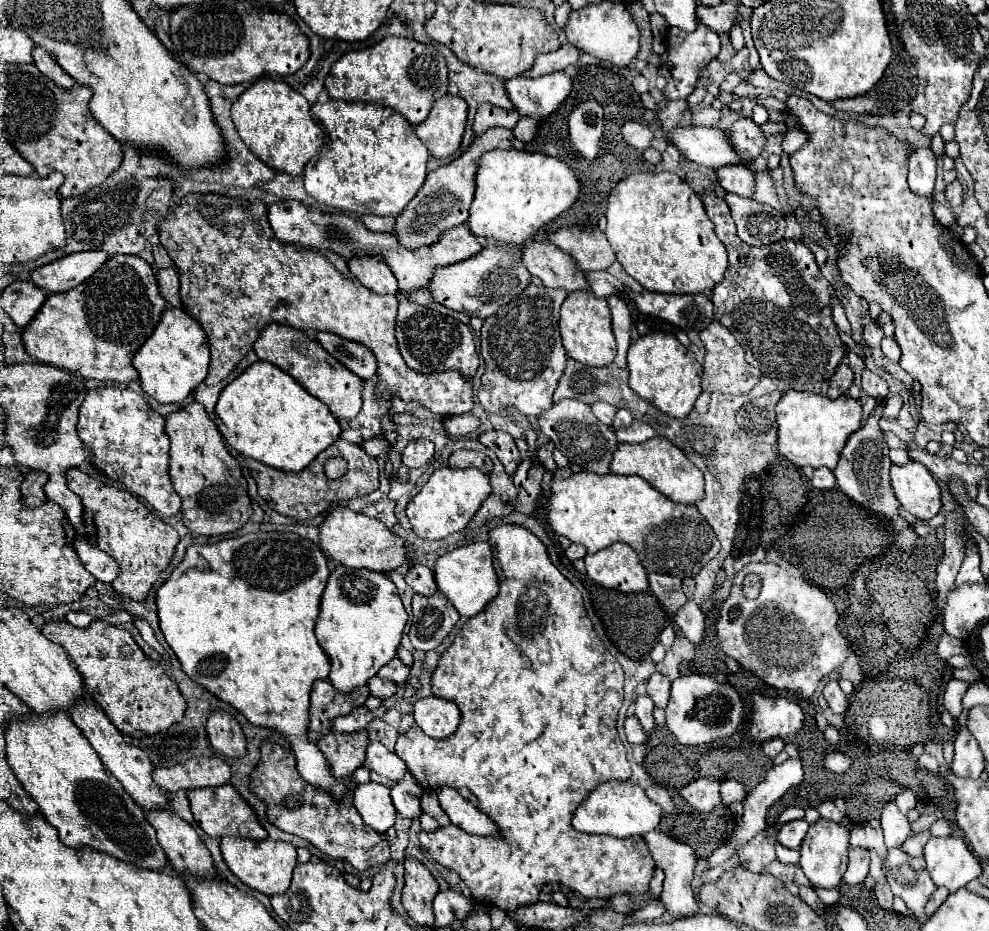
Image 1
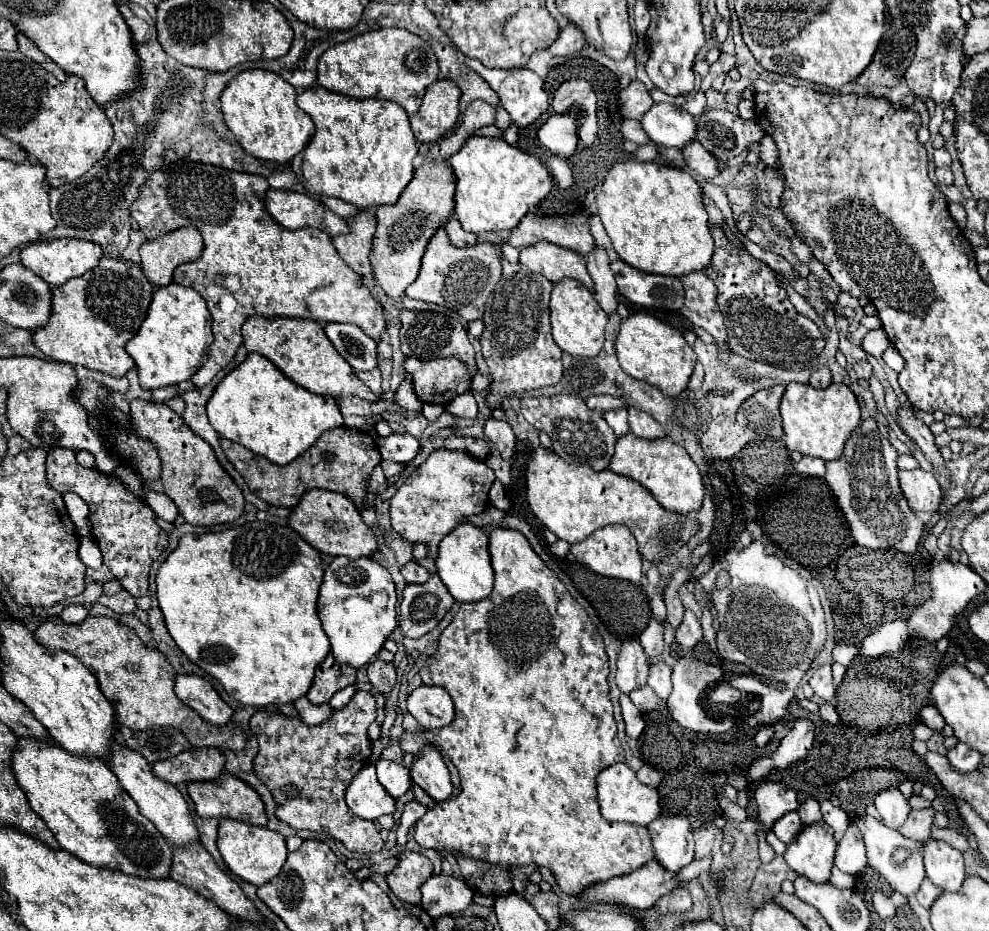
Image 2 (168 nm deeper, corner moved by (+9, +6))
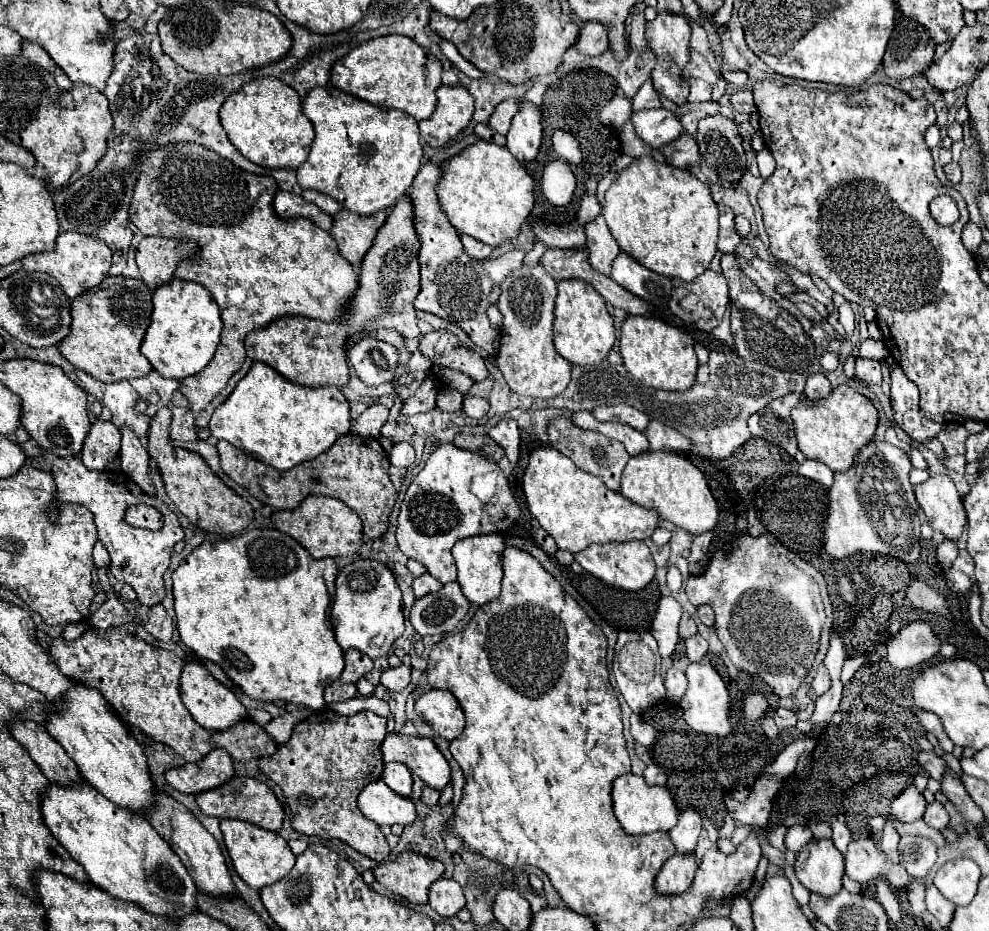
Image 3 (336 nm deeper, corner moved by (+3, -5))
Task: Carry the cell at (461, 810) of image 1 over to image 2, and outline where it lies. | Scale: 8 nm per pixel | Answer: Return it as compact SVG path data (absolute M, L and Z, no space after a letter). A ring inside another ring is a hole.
M423 748L413 758L411 766L413 782L421 786L433 800L447 802L453 796L453 784L449 778L449 770L441 758L441 754L433 748Z

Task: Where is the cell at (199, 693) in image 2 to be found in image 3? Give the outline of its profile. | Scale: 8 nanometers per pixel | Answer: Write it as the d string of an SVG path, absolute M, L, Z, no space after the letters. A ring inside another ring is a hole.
M191 661L183 665L181 671L181 683L179 683L179 691L181 691L181 701L185 703L185 707L189 709L189 713L193 715L193 719L207 729L213 731L221 731L221 729L229 729L231 725L235 725L237 721L245 719L245 707L241 705L241 701L235 697L235 693L231 689L227 689L225 685L221 685L201 663Z

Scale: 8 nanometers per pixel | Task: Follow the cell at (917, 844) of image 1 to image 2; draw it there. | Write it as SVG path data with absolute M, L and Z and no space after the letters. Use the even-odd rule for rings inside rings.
M933 808L927 810L913 810L907 822L899 828L905 838L913 838L917 842L927 842L931 838L931 822L933 822Z

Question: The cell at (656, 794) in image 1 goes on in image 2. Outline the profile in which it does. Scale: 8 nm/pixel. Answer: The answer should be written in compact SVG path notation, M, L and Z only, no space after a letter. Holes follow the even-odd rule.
M647 764L637 772L637 778L639 778L639 782L643 782L645 786L657 788L657 786L661 784L661 772L659 772L659 770L653 770L653 768L647 766Z

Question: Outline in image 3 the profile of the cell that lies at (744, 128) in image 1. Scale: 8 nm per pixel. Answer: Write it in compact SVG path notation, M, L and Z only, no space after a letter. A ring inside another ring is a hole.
M713 115L699 121L697 145L703 161L727 183L737 183L747 169L741 135L735 121Z

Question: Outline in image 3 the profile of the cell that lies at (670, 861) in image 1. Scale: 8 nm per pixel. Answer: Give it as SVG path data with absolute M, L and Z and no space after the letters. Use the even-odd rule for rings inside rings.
M687 809L679 815L679 823L669 831L679 853L693 853L697 837L701 833L701 817L695 809Z

